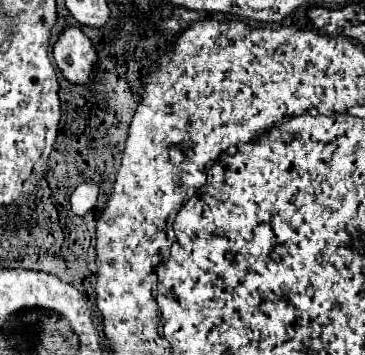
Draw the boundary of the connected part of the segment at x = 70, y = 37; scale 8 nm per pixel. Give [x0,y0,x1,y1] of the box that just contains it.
[54,25,96,83]

